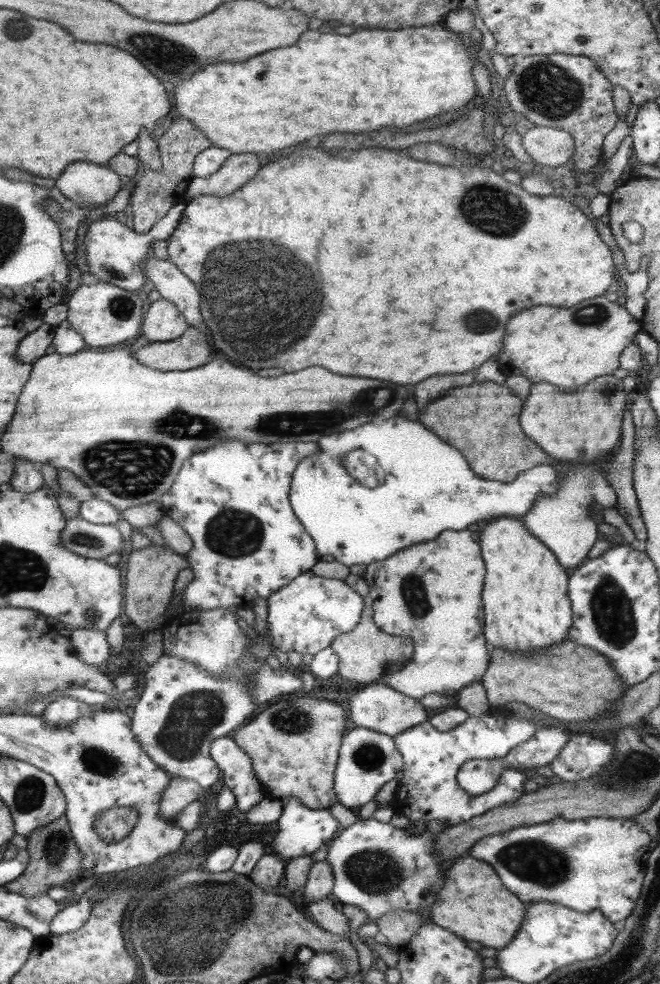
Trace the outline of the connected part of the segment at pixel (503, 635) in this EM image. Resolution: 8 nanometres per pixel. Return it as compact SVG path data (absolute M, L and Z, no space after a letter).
M495 518L478 534L486 564L482 602L488 644L529 653L565 641L573 621L567 591L569 577L554 553L530 534L521 518Z

